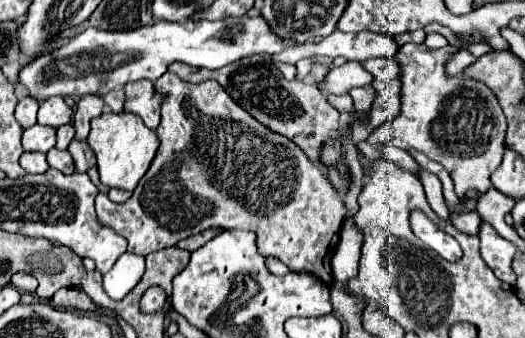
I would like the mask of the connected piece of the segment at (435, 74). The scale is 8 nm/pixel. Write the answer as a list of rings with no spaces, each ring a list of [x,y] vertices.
[[[407,43],[397,51],[401,65],[401,113],[375,129],[369,135],[369,143],[385,141],[399,149],[417,149],[429,159],[441,163],[453,183],[459,199],[465,197],[469,189],[477,193],[489,191],[491,173],[499,167],[505,151],[505,129],[507,119],[503,109],[493,95],[493,91],[479,81],[457,73],[449,77],[445,73],[447,61],[459,51],[455,45],[443,49],[429,49],[427,45]]]

